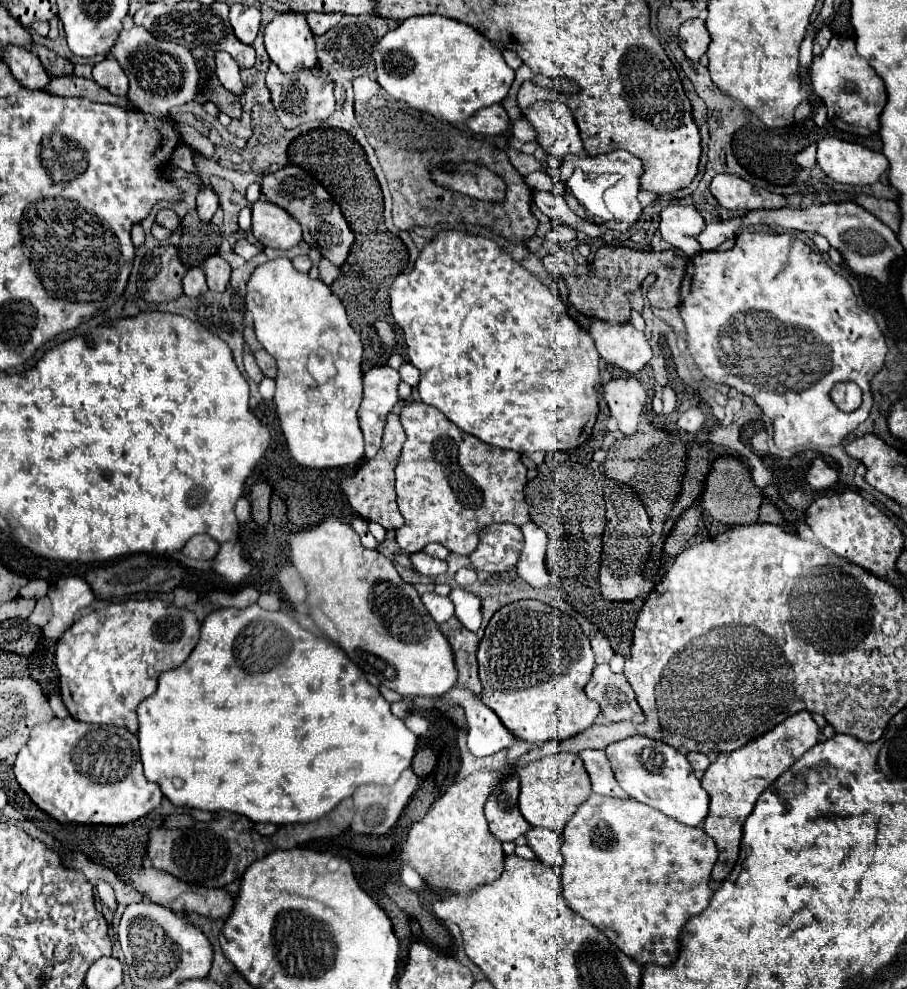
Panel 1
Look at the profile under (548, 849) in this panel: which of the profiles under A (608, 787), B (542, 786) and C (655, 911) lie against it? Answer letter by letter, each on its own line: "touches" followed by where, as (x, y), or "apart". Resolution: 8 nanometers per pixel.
A: apart
B: touches (547, 828)
C: touches (561, 851)

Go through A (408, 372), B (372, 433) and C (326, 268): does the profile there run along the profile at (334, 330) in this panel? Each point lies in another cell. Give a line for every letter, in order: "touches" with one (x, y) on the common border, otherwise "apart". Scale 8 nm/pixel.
A: apart
B: touches (357, 416)
C: touches (324, 282)

